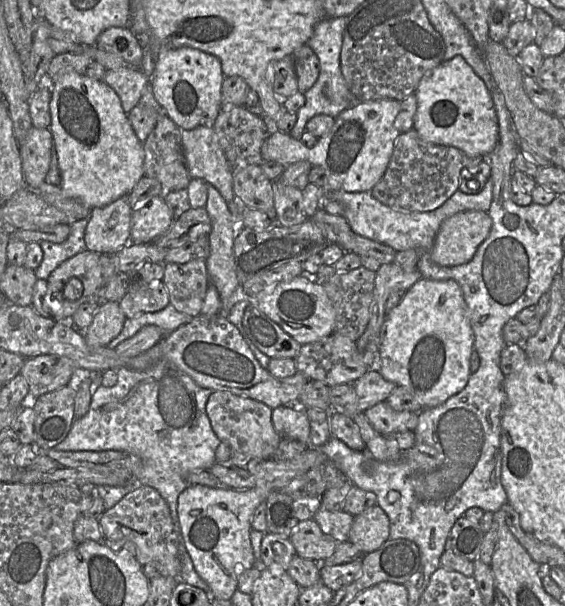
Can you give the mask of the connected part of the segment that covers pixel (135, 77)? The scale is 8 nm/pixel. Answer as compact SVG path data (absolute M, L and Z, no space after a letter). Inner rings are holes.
M123 67L107 70L103 81L115 90L124 111L128 113L138 105L149 77L140 67Z

